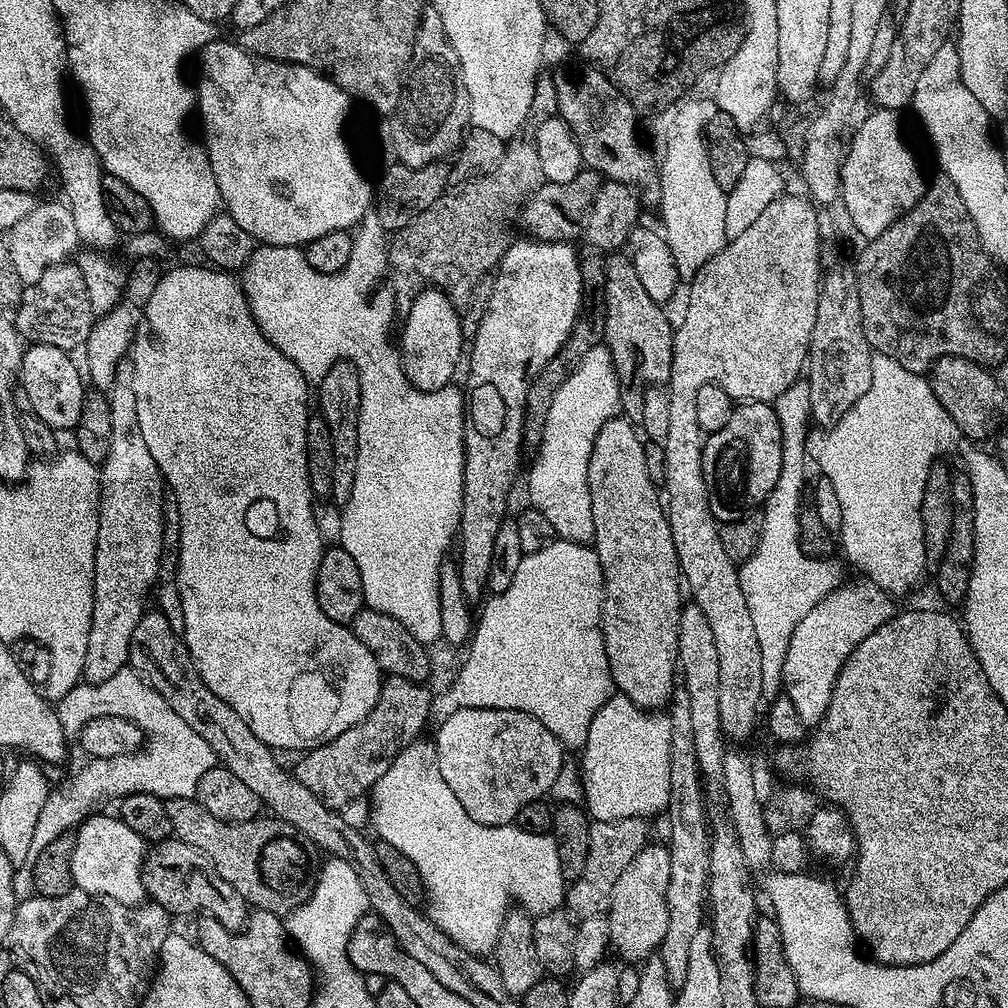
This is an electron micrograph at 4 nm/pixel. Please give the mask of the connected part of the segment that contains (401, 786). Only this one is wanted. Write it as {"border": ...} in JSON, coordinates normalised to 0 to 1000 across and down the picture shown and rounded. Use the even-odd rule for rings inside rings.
{"border":[[[414,732],[398,742],[391,752],[387,764],[375,772],[367,784],[369,790],[369,817],[373,820],[376,832],[380,836],[399,843],[415,863],[421,876],[423,890],[423,908],[458,942],[469,944],[471,948],[483,949],[494,935],[494,923],[498,923],[500,910],[506,904],[504,896],[513,893],[515,900],[526,903],[529,910],[540,905],[540,897],[549,897],[552,901],[562,893],[562,874],[556,857],[548,857],[548,845],[551,841],[536,839],[536,833],[516,833],[516,821],[508,817],[475,817],[458,804],[450,784],[442,780],[438,764],[435,764],[433,739]]]}

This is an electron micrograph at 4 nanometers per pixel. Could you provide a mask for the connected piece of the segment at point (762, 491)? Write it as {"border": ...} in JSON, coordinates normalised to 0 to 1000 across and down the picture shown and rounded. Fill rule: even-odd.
{"border":[[[756,397],[731,400],[724,411],[724,419],[720,419],[716,427],[701,430],[696,450],[696,470],[702,483],[704,506],[711,518],[731,516],[760,499],[764,486],[768,486],[772,478],[772,470],[776,470],[776,423],[772,423],[769,404]]]}

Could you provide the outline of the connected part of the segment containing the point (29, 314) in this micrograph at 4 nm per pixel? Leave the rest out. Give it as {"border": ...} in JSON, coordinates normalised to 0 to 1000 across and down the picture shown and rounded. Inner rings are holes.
{"border":[[[64,260],[50,264],[38,280],[25,285],[19,302],[14,307],[17,329],[28,341],[45,341],[72,347],[86,342],[87,332],[93,320],[89,304],[89,292],[85,292],[85,276],[81,276],[78,261]]]}

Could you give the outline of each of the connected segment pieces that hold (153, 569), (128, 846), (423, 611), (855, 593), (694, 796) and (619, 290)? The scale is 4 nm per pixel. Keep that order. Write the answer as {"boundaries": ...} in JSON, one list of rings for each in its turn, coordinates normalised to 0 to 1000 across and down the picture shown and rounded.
{"boundaries":[[[[123,354],[114,363],[113,379],[107,386],[110,399],[109,416],[112,429],[109,447],[100,463],[100,487],[97,522],[97,542],[94,544],[93,604],[90,606],[89,630],[86,633],[82,674],[88,679],[105,677],[117,665],[126,662],[129,637],[139,621],[141,590],[152,584],[159,564],[162,506],[165,481],[156,459],[149,451],[141,427],[137,425],[137,405],[134,394],[134,366],[130,354]]],[[[92,808],[74,822],[72,835],[71,853],[71,876],[78,884],[88,885],[90,889],[103,889],[113,895],[121,895],[138,899],[144,896],[145,886],[143,884],[143,866],[141,864],[141,854],[145,849],[145,834],[137,831],[125,815],[119,813],[118,809],[99,810]]],[[[366,212],[357,218],[349,239],[351,240],[351,248],[347,248],[347,260],[343,260],[343,264],[335,272],[319,272],[315,268],[312,268],[312,264],[308,264],[308,260],[304,260],[304,256],[298,246],[272,244],[271,242],[251,245],[250,254],[240,267],[240,281],[248,308],[252,312],[252,315],[256,319],[262,334],[272,343],[276,343],[276,347],[280,347],[280,351],[284,351],[284,355],[288,355],[288,359],[292,359],[292,363],[296,363],[296,367],[300,367],[300,371],[307,379],[316,379],[323,371],[323,367],[327,367],[327,363],[331,363],[336,357],[346,357],[355,367],[355,375],[357,376],[355,462],[351,466],[351,486],[347,490],[347,494],[340,497],[339,500],[341,509],[337,512],[337,536],[335,536],[335,540],[336,543],[343,546],[343,550],[347,550],[347,554],[351,554],[351,559],[355,562],[355,569],[359,569],[359,585],[361,586],[362,600],[373,607],[387,609],[392,615],[399,617],[399,621],[403,621],[403,625],[407,625],[407,629],[411,629],[411,633],[415,633],[417,639],[429,641],[432,635],[436,636],[438,632],[438,609],[437,608],[437,598],[435,597],[437,562],[441,559],[443,552],[440,551],[443,550],[444,543],[447,540],[449,543],[456,527],[458,490],[460,489],[460,415],[462,412],[462,393],[457,386],[455,389],[452,383],[436,385],[430,389],[420,389],[405,378],[401,370],[401,359],[397,352],[396,344],[391,340],[389,329],[389,316],[395,313],[395,307],[393,305],[393,291],[389,289],[387,281],[387,267],[385,265],[386,235],[381,229],[379,220],[375,220],[373,213]]],[[[849,573],[846,579],[838,577],[823,589],[819,589],[819,593],[815,593],[815,597],[812,597],[812,601],[808,601],[808,605],[804,605],[804,609],[800,609],[800,613],[796,613],[792,621],[788,621],[784,645],[780,645],[780,653],[776,657],[776,687],[784,692],[784,696],[788,696],[788,704],[795,718],[809,720],[813,717],[821,703],[829,670],[835,665],[839,653],[843,653],[843,649],[849,644],[851,637],[855,637],[855,633],[863,633],[863,629],[867,629],[871,621],[885,614],[885,599],[886,592],[875,586],[870,579],[860,573]]],[[[678,681],[668,682],[667,693],[661,699],[665,720],[665,792],[661,803],[663,810],[663,833],[665,847],[665,875],[661,883],[661,895],[665,915],[661,915],[661,931],[657,931],[653,947],[661,958],[661,970],[673,978],[681,970],[683,936],[700,917],[700,878],[702,876],[702,838],[704,817],[698,814],[696,771],[692,752],[688,748],[688,728],[685,720],[685,688]]],[[[607,252],[600,257],[601,264],[601,296],[599,297],[599,335],[600,341],[607,352],[607,361],[615,376],[615,409],[622,416],[634,419],[637,415],[637,395],[644,383],[662,382],[667,366],[667,334],[668,318],[663,318],[660,307],[637,285],[633,272],[629,269],[626,257],[619,252]]]]}

